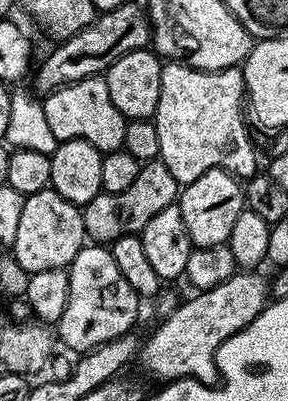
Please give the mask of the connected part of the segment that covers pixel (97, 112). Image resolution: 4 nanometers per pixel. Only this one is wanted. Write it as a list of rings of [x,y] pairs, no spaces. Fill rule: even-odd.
[[[104,77],[84,78],[52,90],[44,95],[43,105],[47,128],[51,128],[58,142],[87,140],[87,144],[102,152],[122,149],[127,119],[121,115],[119,108],[115,108],[115,104],[111,104],[111,92],[107,92]]]

